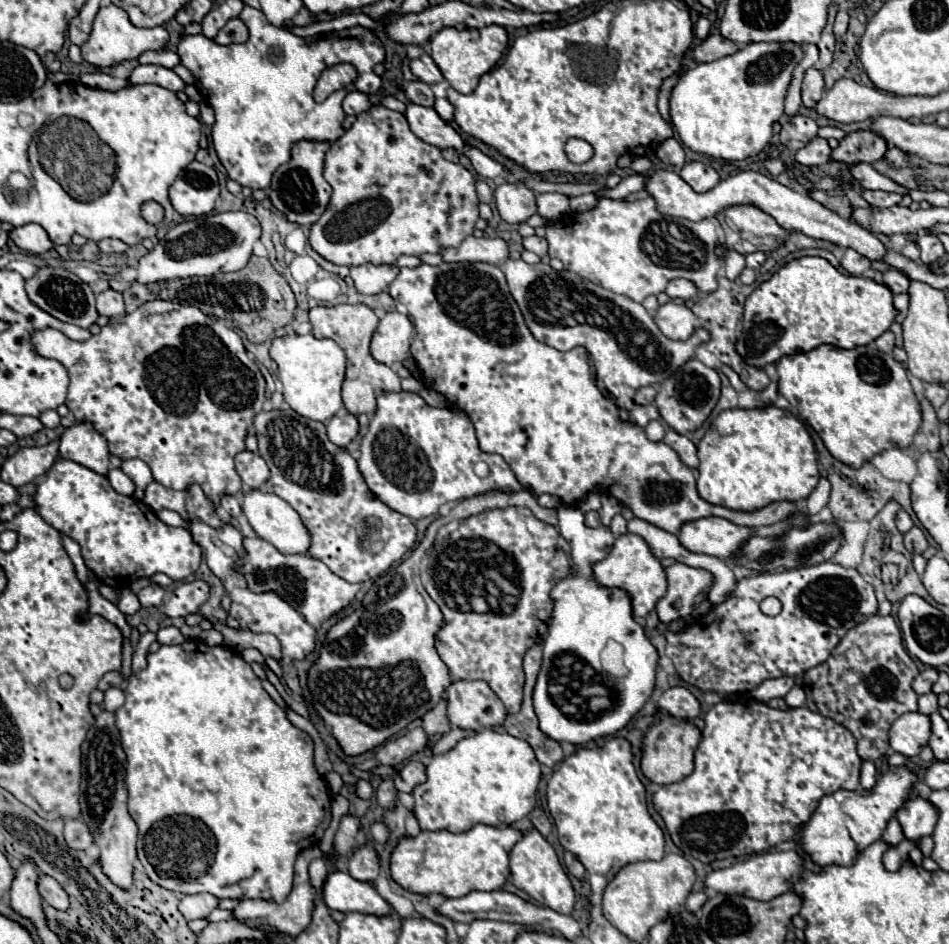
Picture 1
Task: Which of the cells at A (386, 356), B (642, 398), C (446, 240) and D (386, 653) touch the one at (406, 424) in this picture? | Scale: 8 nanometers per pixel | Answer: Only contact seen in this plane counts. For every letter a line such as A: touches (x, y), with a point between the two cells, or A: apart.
A: apart
B: apart
C: apart
D: touches (488, 490)

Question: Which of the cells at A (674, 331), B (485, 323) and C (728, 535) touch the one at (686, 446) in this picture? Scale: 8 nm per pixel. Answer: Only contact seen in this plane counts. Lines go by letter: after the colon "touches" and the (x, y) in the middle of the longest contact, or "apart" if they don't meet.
A: apart
B: touches (677, 454)
C: apart

